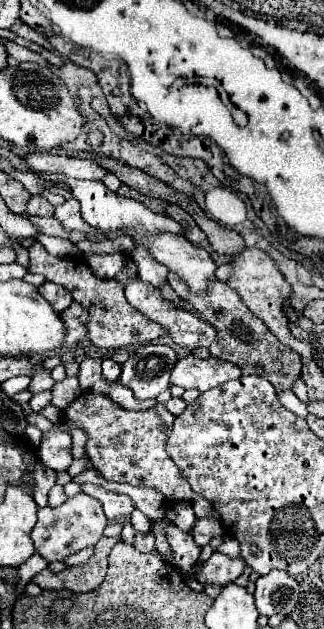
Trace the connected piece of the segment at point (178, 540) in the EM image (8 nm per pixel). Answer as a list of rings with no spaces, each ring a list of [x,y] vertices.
[[[175,525],[167,527],[167,539],[169,539],[169,547],[173,551],[173,565],[183,575],[187,575],[191,571],[191,567],[197,563],[201,549],[195,545],[191,533],[183,533]]]

